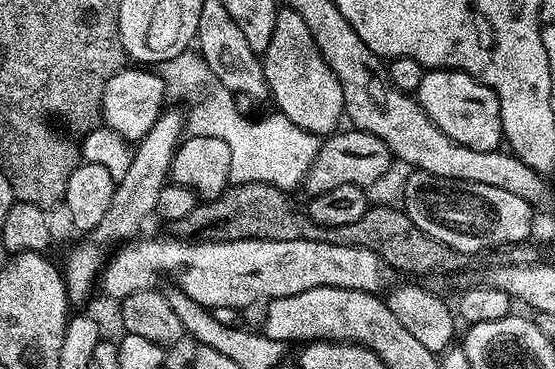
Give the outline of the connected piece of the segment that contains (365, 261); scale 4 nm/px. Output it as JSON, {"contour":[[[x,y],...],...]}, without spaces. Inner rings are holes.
{"contour":[[[173,235],[167,237],[145,237],[127,240],[119,244],[114,258],[105,262],[100,274],[100,289],[110,297],[121,299],[141,289],[155,288],[154,277],[167,277],[175,281],[177,292],[188,295],[196,304],[213,311],[216,307],[228,307],[239,311],[253,301],[259,303],[276,297],[300,295],[300,291],[312,291],[312,287],[344,287],[352,291],[381,294],[395,284],[396,270],[376,251],[340,245],[327,241],[308,239],[236,239],[235,241],[203,241],[201,239],[179,239]]]}

